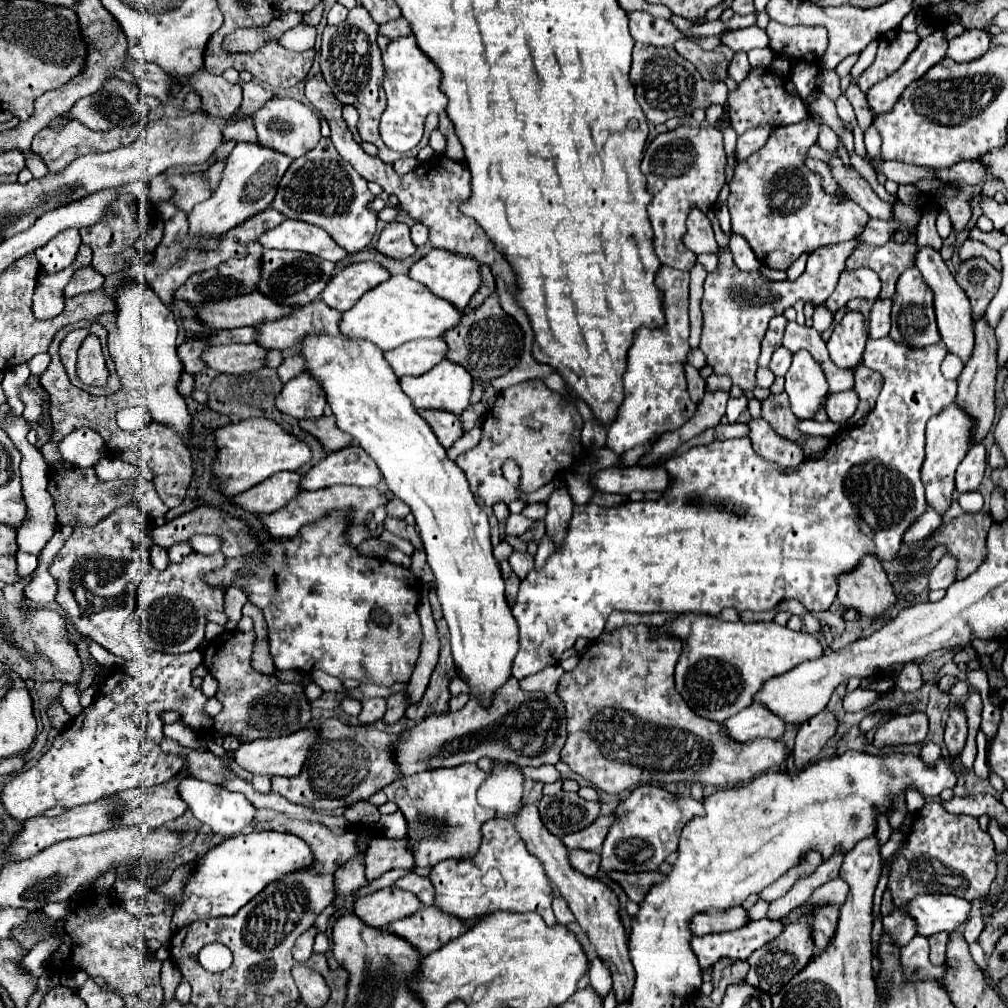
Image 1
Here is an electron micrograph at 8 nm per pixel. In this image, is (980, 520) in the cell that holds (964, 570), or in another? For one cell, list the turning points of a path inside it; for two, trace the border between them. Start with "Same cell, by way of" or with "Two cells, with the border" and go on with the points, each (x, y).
Same cell, by way of (978, 547)

